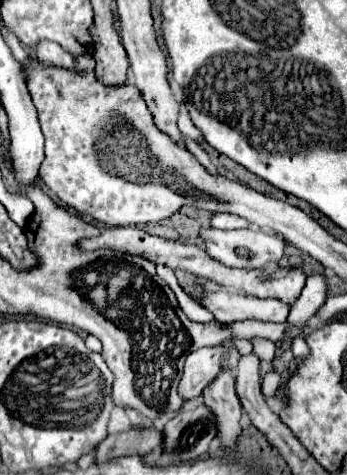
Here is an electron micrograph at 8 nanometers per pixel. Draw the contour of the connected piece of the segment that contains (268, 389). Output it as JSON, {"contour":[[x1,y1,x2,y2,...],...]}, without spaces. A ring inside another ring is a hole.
{"contour":[[274,370,267,373,262,380,261,390,264,396,271,397,274,395,276,389,281,382,281,377],[272,382,276,382,277,386,272,385]]}

